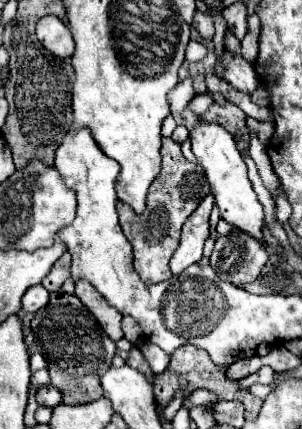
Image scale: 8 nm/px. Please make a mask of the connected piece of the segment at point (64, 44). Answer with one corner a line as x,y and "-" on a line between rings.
44,16
36,24
36,36
44,48
58,58
70,58
74,54
74,40
68,26
58,16

